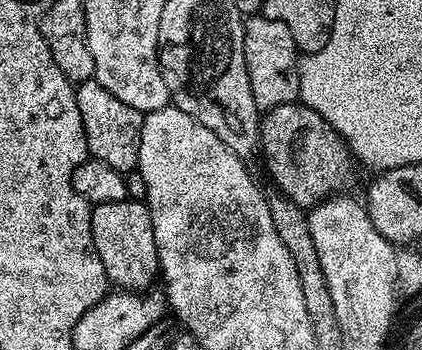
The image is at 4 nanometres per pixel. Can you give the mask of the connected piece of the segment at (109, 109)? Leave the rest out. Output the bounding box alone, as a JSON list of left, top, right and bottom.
[75,78,144,173]

